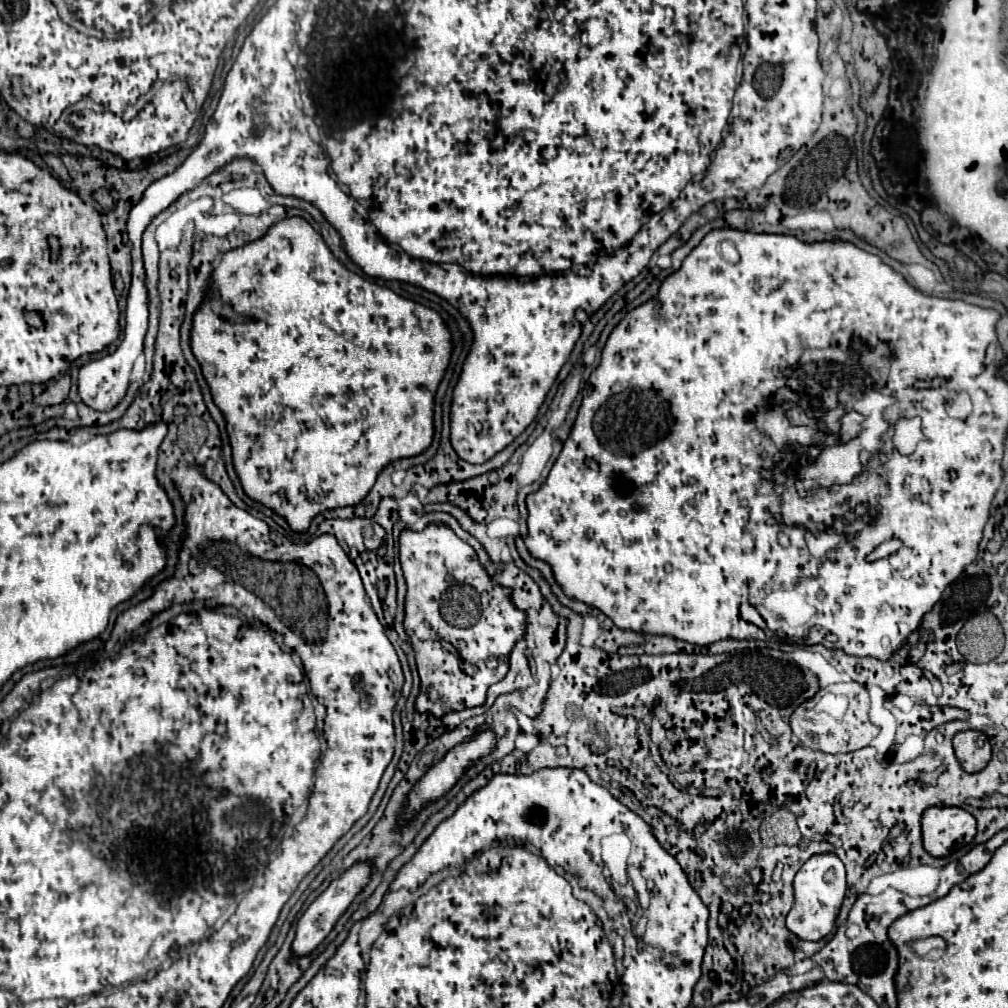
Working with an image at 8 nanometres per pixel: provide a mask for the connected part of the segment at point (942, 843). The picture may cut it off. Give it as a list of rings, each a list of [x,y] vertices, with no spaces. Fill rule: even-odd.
[[[932,806],[922,814],[924,848],[932,856],[948,856],[958,838],[970,844],[976,836],[976,820],[958,806]]]

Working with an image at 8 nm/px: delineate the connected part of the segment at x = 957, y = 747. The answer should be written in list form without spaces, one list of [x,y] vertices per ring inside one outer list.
[[[964,730],[954,736],[954,752],[966,772],[980,772],[990,762],[992,746],[984,732]]]

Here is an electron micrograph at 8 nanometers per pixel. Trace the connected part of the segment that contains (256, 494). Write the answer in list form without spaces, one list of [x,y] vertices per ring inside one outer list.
[[[300,216],[282,218],[280,222],[270,226],[270,230],[262,238],[222,254],[214,269],[214,282],[222,302],[234,308],[234,316],[230,320],[218,316],[211,306],[208,306],[208,301],[204,300],[192,318],[190,346],[210,386],[214,404],[220,408],[226,420],[228,442],[232,446],[232,464],[246,496],[272,508],[288,522],[288,526],[294,532],[306,532],[314,516],[326,510],[360,504],[376,484],[378,474],[390,462],[418,456],[426,448],[430,448],[434,440],[434,396],[450,366],[452,356],[452,332],[448,330],[446,322],[438,312],[412,300],[406,300],[394,294],[390,288],[378,286],[376,282],[364,280],[356,272],[348,270],[338,258],[334,258],[324,238]]]

